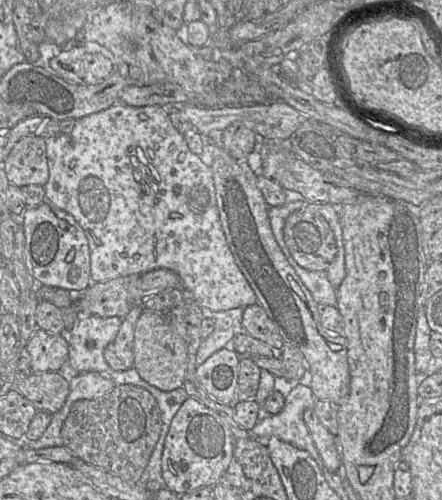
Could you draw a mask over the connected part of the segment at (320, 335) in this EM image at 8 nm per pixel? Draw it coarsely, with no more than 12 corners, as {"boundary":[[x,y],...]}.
{"boundary":[[207,137],[219,217],[257,304],[317,400],[350,391],[346,339],[277,245],[247,160]]}

